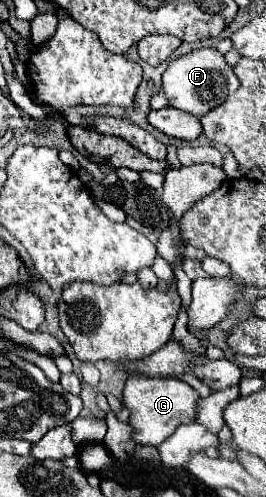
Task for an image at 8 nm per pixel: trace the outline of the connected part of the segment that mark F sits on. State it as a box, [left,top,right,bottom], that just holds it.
[162,48,240,118]

